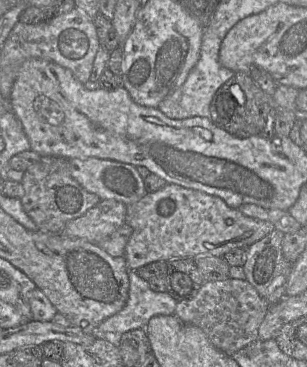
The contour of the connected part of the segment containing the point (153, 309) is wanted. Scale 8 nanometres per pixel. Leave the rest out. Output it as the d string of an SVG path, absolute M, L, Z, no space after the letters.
M129 270L129 296L126 305L117 314L100 323L94 335L96 338L115 341L128 331L145 330L152 317L173 315L177 303L167 292L153 291L136 271Z

